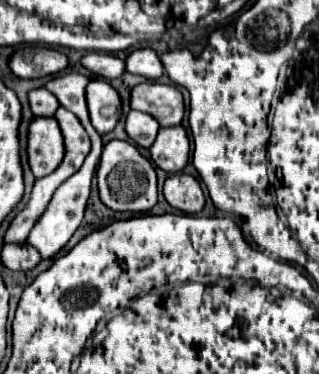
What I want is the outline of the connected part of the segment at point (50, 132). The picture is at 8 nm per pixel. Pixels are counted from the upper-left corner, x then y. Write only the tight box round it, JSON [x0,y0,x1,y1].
[27,118,65,178]

